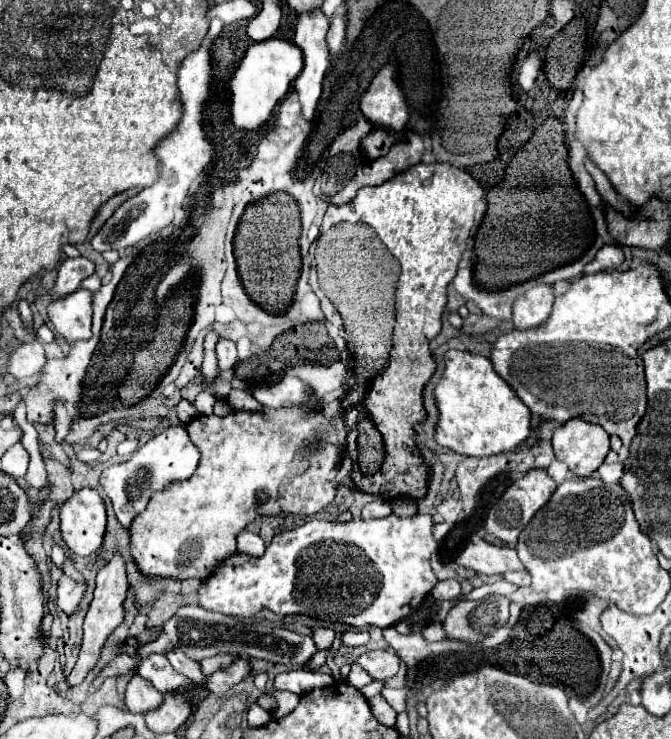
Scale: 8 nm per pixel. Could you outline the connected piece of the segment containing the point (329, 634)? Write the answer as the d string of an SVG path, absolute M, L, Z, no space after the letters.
M314 629L314 643L318 651L328 651L334 643L334 631L332 629Z

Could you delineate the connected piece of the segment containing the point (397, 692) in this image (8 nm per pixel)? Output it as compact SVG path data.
M385 686L382 691L380 691L380 695L388 701L388 705L390 705L396 713L400 713L400 711L406 709L406 695L408 695L409 690L407 686L400 689Z

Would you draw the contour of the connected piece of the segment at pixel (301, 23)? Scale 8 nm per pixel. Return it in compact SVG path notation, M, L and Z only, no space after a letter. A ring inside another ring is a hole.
M314 9L310 13L302 13L296 21L296 35L294 35L294 43L302 49L302 55L304 55L304 69L302 73L294 79L292 87L294 87L294 93L298 95L298 103L302 107L300 111L300 117L304 121L312 121L314 115L316 115L316 105L318 105L318 99L322 95L322 79L326 75L326 69L330 65L330 55L328 55L328 45L326 45L326 33L328 33L328 25L330 21L324 17L324 13L320 9Z

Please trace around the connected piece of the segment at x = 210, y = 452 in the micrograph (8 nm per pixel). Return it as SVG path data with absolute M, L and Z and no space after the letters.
M296 405L258 411L230 411L226 417L198 415L186 425L192 443L200 451L200 463L186 481L170 483L164 491L150 497L148 507L130 525L130 551L140 571L150 577L206 579L210 571L236 553L236 535L262 515L298 513L314 515L326 509L338 491L334 477L346 453L346 427L334 425L314 405Z

